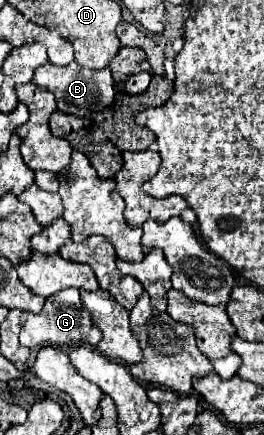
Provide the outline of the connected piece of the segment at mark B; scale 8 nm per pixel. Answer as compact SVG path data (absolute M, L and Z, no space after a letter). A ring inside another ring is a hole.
M75 61L65 65L65 67L57 67L53 63L45 63L45 65L37 67L33 81L37 85L47 87L49 91L53 91L59 111L69 113L69 115L77 115L77 117L89 115L95 107L97 109L107 107L113 101L113 97L115 97L113 79L111 79L111 71L109 69L101 69L101 71L85 69L85 67L79 67Z

